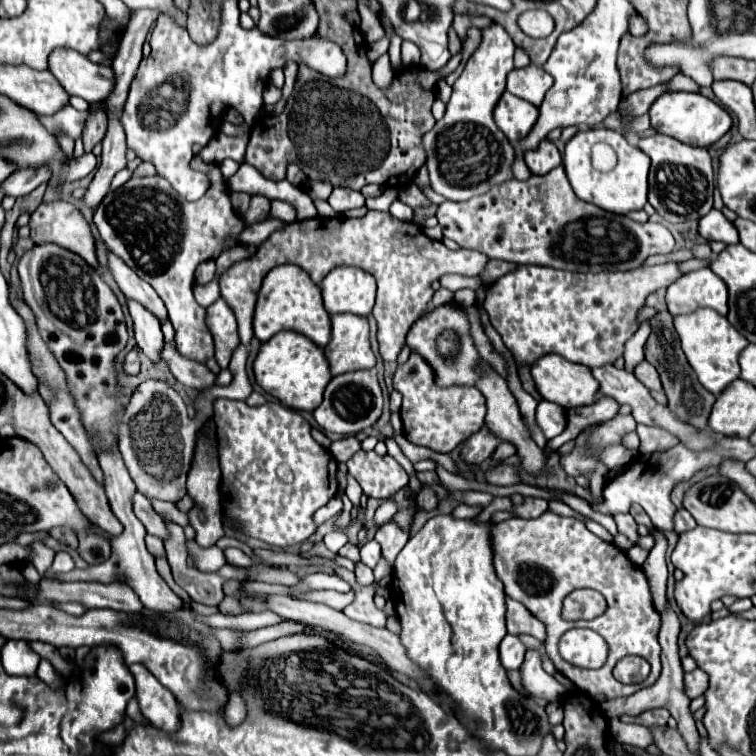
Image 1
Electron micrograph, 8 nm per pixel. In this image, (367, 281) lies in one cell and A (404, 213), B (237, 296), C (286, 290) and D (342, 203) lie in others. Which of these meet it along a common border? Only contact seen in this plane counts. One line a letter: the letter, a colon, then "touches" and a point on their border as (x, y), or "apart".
A: apart
B: touches (363, 270)
C: touches (323, 302)
D: apart

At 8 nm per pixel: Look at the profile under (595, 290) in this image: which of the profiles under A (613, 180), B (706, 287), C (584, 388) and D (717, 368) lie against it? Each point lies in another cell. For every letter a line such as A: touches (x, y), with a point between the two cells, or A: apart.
A: apart
B: touches (672, 282)
C: touches (559, 356)
D: apart

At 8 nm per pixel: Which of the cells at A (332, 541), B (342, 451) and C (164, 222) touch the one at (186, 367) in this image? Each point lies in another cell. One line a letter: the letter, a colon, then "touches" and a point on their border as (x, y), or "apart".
A: apart
B: apart
C: touches (194, 361)

